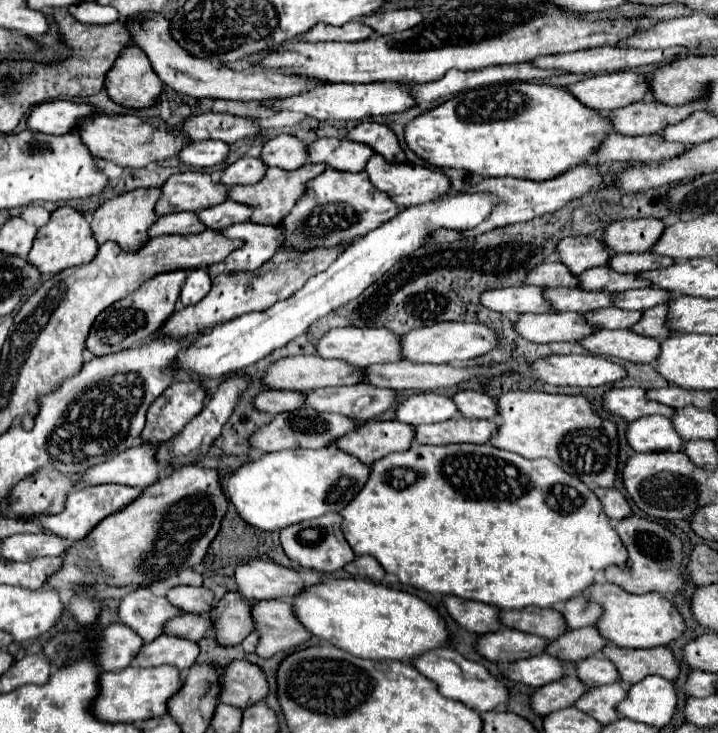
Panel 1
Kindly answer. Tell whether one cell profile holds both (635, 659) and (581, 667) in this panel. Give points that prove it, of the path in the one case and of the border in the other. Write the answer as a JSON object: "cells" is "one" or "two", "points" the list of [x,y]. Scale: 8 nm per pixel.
{"cells":"two","points":[[601,654],[603,654],[606,658],[609,658],[617,666],[622,682]]}

